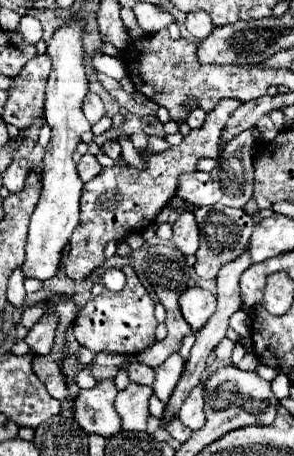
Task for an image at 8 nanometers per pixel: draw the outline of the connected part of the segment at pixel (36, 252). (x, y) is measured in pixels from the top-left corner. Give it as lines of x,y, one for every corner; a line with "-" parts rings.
73,21
55,31
51,41
47,43
47,55
53,61
51,75
47,79
47,95
45,95
45,119
51,127
51,141
45,147
45,173
43,193
37,203
37,209
31,215
29,235
25,245
25,261
21,265
23,275
27,279
51,279
59,271
61,251
67,245
73,229
79,225
79,197
83,183
77,175
77,167
73,163
73,151
79,145
79,137
91,131
83,115
83,99
87,95
87,77
83,67
83,21

